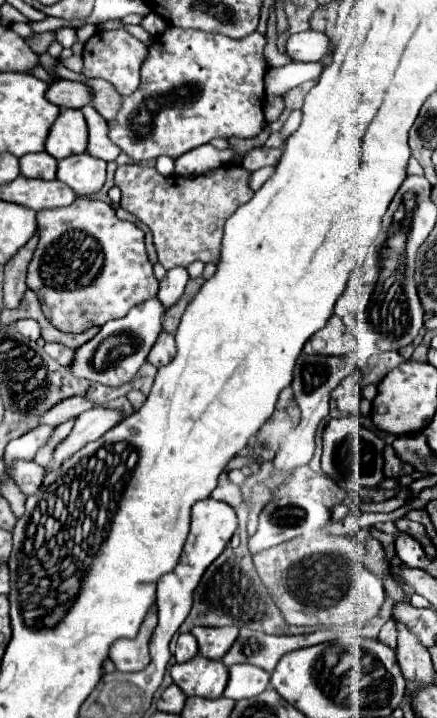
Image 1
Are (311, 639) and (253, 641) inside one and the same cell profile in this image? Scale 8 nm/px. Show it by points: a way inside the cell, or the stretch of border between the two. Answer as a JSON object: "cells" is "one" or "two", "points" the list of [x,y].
{"cells":"one","points":[[282,642]]}

